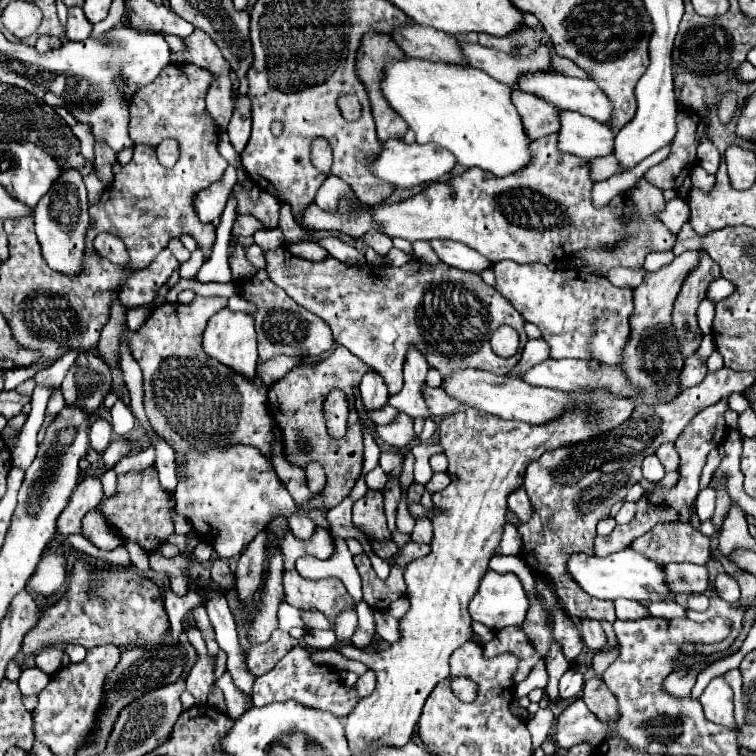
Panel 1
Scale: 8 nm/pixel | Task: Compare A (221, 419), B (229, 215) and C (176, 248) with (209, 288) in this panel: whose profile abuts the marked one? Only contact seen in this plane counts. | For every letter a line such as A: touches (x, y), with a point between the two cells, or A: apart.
A: touches (208, 296)
B: touches (207, 281)
C: apart

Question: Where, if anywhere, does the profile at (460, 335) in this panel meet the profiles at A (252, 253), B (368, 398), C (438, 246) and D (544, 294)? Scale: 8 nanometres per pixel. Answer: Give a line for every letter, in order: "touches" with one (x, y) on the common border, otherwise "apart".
A: touches (264, 259)
B: touches (383, 379)
C: touches (458, 268)
D: touches (509, 303)

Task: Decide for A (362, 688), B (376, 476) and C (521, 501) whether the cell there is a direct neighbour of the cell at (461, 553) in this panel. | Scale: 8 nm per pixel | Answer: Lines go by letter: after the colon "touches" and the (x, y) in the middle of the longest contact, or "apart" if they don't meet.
A: touches (374, 685)
B: apart
C: touches (510, 496)

